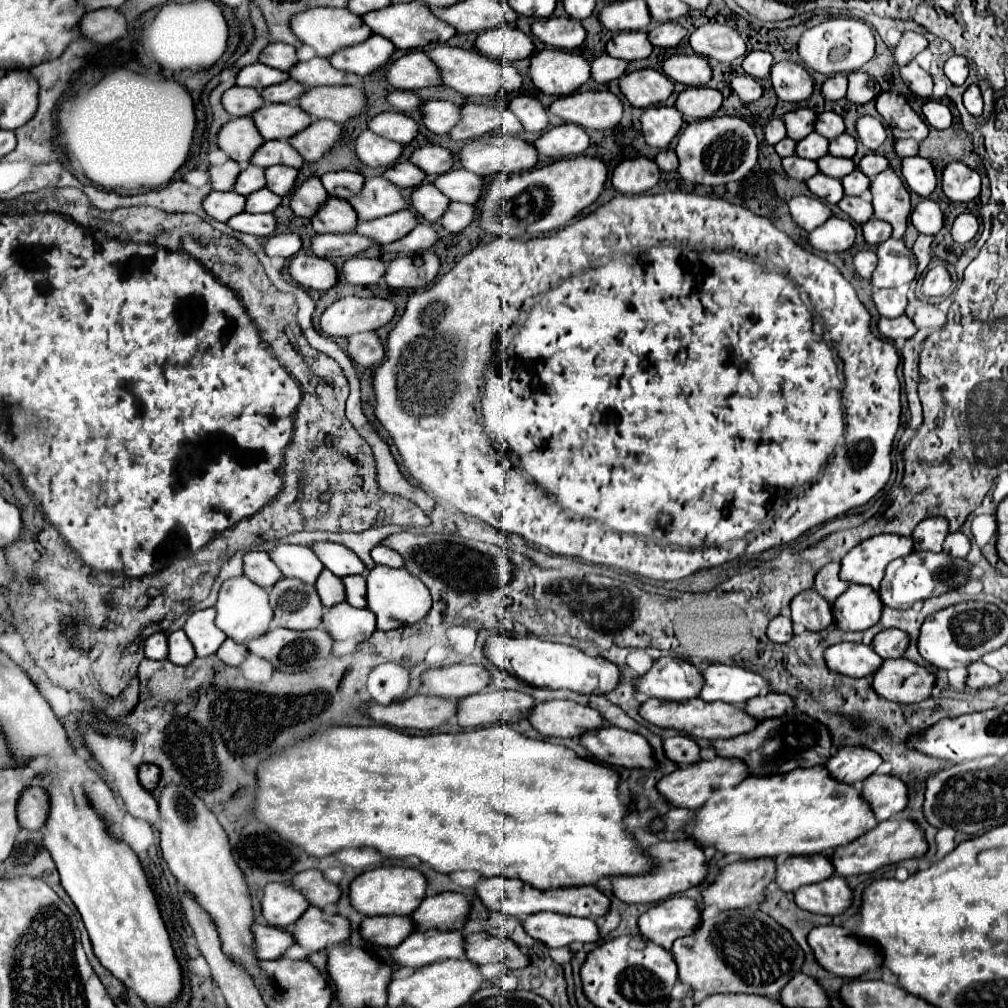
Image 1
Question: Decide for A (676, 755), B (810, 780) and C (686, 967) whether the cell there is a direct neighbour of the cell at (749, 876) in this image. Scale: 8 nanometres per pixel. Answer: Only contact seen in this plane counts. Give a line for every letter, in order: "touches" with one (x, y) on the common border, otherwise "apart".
A: apart
B: touches (760, 858)
C: touches (743, 907)

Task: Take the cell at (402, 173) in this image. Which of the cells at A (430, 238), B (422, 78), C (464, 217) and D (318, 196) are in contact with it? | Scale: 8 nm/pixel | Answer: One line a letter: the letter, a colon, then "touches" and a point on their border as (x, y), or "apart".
A: apart
B: apart
C: apart
D: apart

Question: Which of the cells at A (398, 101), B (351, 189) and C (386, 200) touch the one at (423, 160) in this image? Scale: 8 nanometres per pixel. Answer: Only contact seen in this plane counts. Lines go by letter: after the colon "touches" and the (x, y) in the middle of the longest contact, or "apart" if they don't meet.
A: apart
B: apart
C: apart

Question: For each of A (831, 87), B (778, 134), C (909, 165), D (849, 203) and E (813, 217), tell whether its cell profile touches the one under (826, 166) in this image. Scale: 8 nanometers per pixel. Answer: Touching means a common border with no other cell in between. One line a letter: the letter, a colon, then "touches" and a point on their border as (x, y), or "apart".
A: apart
B: apart
C: apart
D: apart
E: apart

